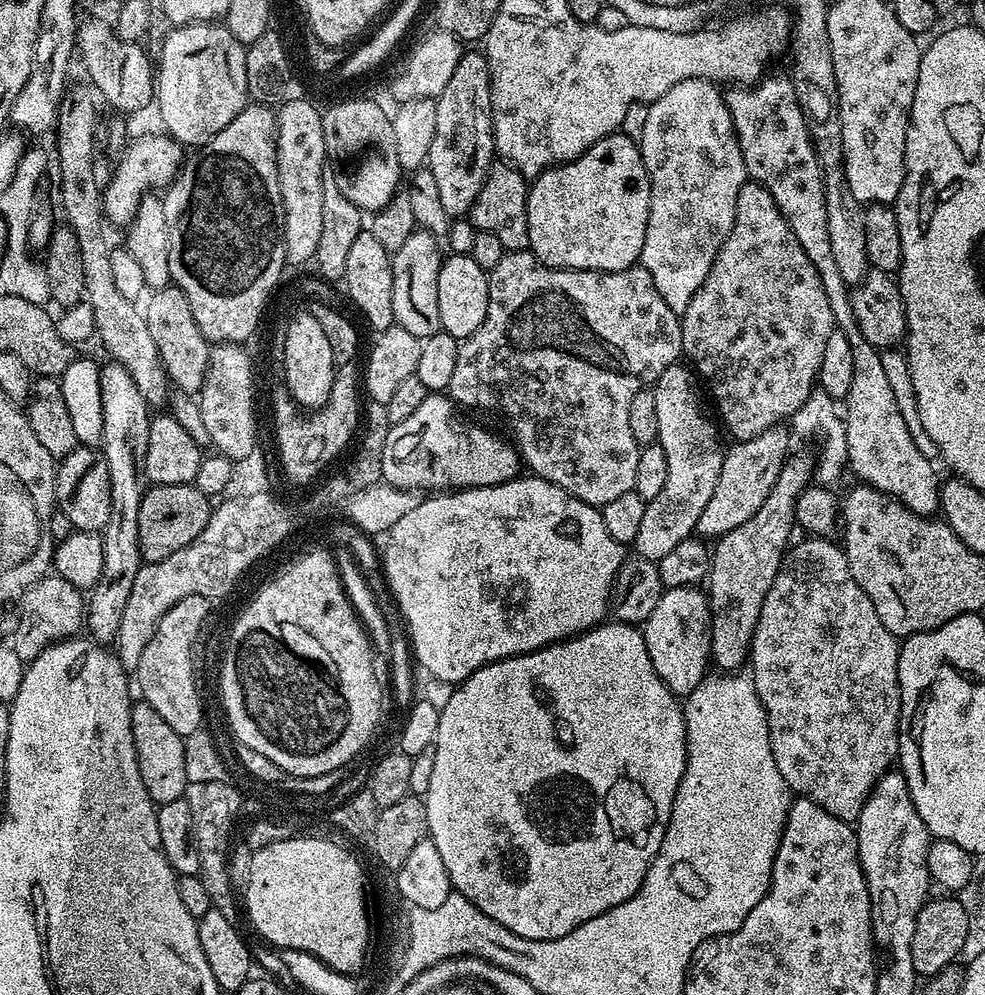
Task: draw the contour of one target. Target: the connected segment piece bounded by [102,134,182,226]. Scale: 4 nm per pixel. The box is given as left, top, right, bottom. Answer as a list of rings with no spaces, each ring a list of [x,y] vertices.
[[[167,134],[160,136],[140,136],[120,156],[116,169],[112,172],[112,181],[102,188],[104,197],[104,219],[109,225],[121,224],[127,226],[138,214],[138,206],[142,198],[167,189],[176,178],[176,173],[182,167],[181,145]]]

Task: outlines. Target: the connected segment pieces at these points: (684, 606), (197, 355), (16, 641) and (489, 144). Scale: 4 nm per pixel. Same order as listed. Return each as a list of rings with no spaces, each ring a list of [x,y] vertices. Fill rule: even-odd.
[[[696,586],[669,587],[658,601],[658,606],[642,625],[646,650],[650,654],[650,662],[654,662],[654,670],[658,678],[677,696],[686,698],[706,679],[710,668],[710,653],[712,650],[712,610],[708,606],[708,597]]]
[[[158,288],[151,295],[147,297],[148,308],[146,304],[144,317],[150,326],[154,346],[158,346],[158,354],[164,363],[169,381],[181,392],[199,393],[200,387],[204,385],[204,379],[208,376],[210,341],[196,325],[194,310],[190,310],[190,302],[180,288]]]
[[[55,574],[44,576],[38,582],[34,582],[34,586],[26,589],[20,599],[18,615],[15,617],[10,637],[14,654],[18,654],[18,658],[25,662],[34,661],[38,654],[45,652],[51,644],[75,637],[79,633],[76,631],[82,628],[85,620],[85,593],[79,588],[70,586],[66,578]]]
[[[465,51],[450,82],[446,82],[446,90],[435,97],[434,103],[434,142],[430,142],[426,167],[434,174],[448,217],[467,217],[474,198],[478,198],[478,190],[482,190],[486,182],[496,150],[492,133],[492,79],[483,51]]]

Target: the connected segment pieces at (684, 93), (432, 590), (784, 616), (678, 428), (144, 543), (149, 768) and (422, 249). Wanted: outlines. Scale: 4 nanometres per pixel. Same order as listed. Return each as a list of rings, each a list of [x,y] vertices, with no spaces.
[[[683,80],[678,86],[670,86],[662,98],[648,105],[646,127],[638,143],[650,177],[650,214],[639,263],[650,270],[662,302],[670,310],[683,314],[690,298],[706,282],[706,274],[710,274],[710,266],[734,226],[738,194],[748,180],[724,92],[710,80]]]
[[[521,475],[504,484],[495,484],[485,488],[466,488],[451,494],[432,494],[422,501],[410,514],[398,518],[394,526],[386,533],[388,545],[382,548],[382,571],[388,582],[391,599],[396,599],[404,620],[408,623],[407,639],[412,645],[412,655],[417,665],[421,664],[432,676],[445,680],[448,686],[455,686],[482,666],[505,660],[511,656],[524,656],[528,652],[537,652],[550,644],[559,644],[573,636],[595,628],[609,615],[610,597],[616,574],[626,559],[625,545],[614,542],[606,531],[606,522],[602,522],[600,508],[594,504],[582,502],[574,494],[562,490],[562,486],[551,484],[541,476]]]
[[[828,538],[804,539],[806,540],[801,544],[793,543],[784,553],[784,560],[780,563],[780,569],[774,578],[774,586],[770,586],[766,594],[766,602],[762,602],[762,614],[752,635],[750,675],[768,719],[770,750],[774,754],[774,762],[778,762],[778,771],[782,774],[782,778],[786,778],[789,789],[797,797],[822,806],[822,810],[834,814],[834,818],[855,822],[860,818],[860,811],[868,801],[868,795],[875,790],[880,777],[886,775],[897,763],[900,754],[900,683],[898,682],[900,644],[897,637],[892,636],[890,630],[886,630],[886,626],[882,626],[882,618],[878,618],[874,610],[874,602],[870,602],[862,586],[854,582],[843,547],[839,543],[831,544],[832,540]]]
[[[677,362],[670,365],[654,385],[658,405],[658,443],[662,450],[666,450],[666,462],[670,462],[670,467],[666,470],[666,486],[662,486],[662,494],[648,501],[634,548],[641,557],[655,562],[696,532],[698,518],[702,518],[702,510],[706,510],[706,502],[710,502],[710,494],[714,494],[714,486],[718,486],[718,474],[726,451],[725,445],[720,445],[721,429],[713,417],[713,421],[708,417],[696,389],[697,381],[694,376],[692,381],[691,375],[693,373],[683,363]]]
[[[195,483],[190,484],[152,484],[142,498],[142,506],[138,510],[138,542],[140,543],[141,557],[147,563],[162,562],[162,558],[170,558],[178,550],[182,550],[190,542],[194,542],[202,534],[212,517],[213,505],[209,497],[198,490]]]
[[[143,702],[132,705],[132,729],[134,730],[134,750],[138,754],[138,770],[142,774],[142,786],[150,794],[152,803],[159,806],[183,797],[189,780],[186,776],[184,739],[159,716],[154,706]]]
[[[417,230],[406,238],[406,243],[391,253],[394,274],[395,327],[410,330],[419,340],[441,331],[438,318],[438,270],[442,263],[441,241],[432,233]]]

